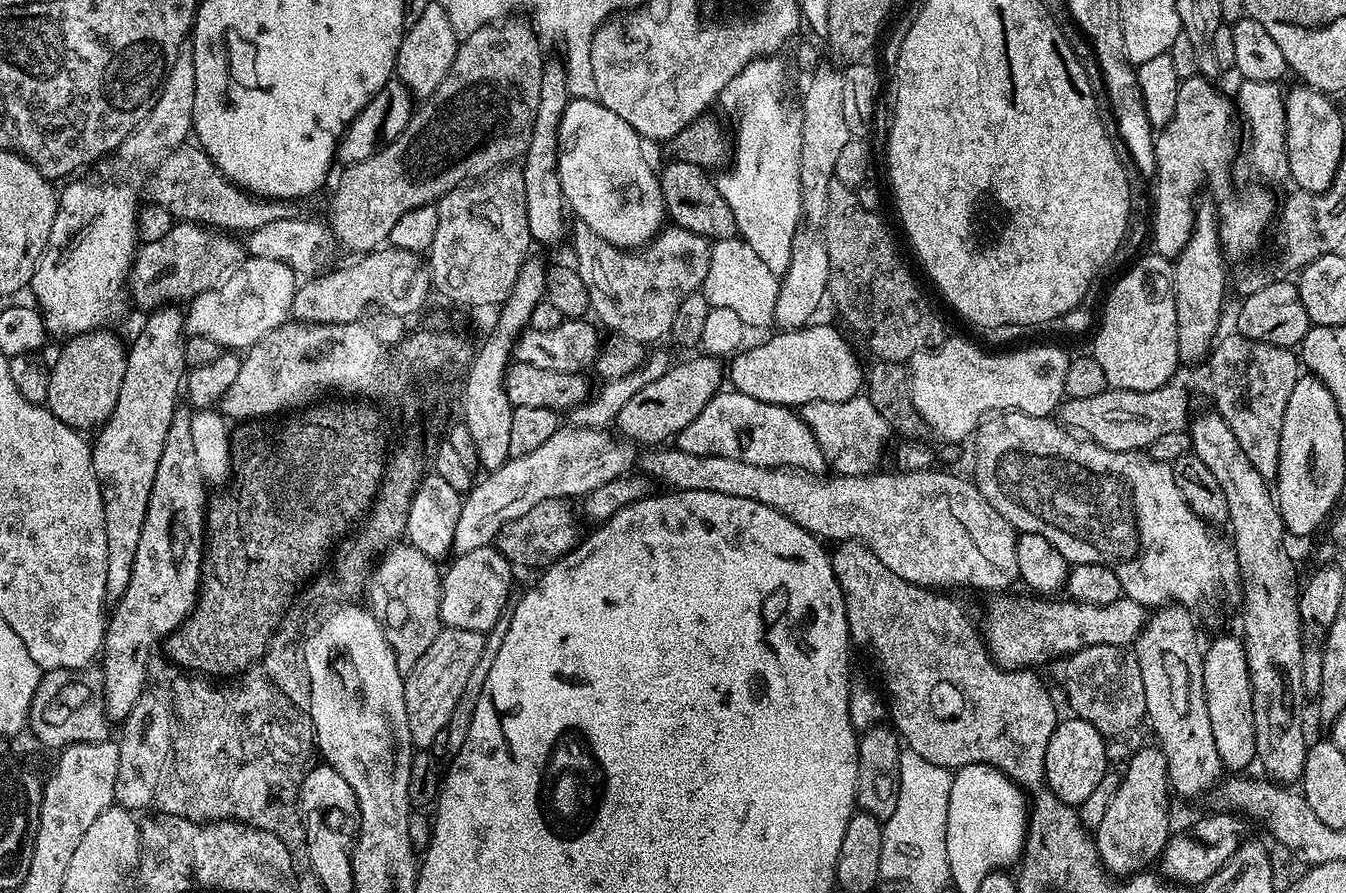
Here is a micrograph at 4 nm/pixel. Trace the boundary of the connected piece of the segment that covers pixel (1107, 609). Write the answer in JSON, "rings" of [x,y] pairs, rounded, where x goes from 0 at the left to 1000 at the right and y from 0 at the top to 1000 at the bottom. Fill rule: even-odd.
{"rings":[[[796,670],[785,672],[782,676],[775,676],[775,671],[770,671],[767,676],[740,676],[737,686],[734,690],[734,708],[733,703],[733,720],[734,730],[738,739],[747,750],[761,750],[764,746],[770,746],[775,735],[788,735],[793,737],[802,726],[807,723],[816,723],[816,721],[831,721],[838,723],[843,718],[853,698],[854,690],[850,677],[837,670],[833,670],[825,674],[822,679],[813,679],[812,676],[802,676]]]}

